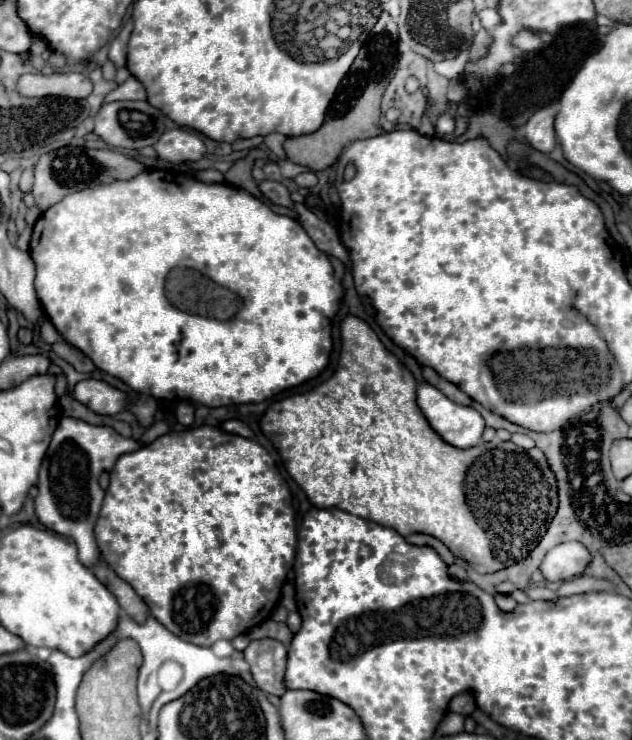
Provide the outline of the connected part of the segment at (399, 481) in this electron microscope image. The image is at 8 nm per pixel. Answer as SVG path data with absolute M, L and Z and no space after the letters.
M350 315L342 321L340 333L344 349L338 371L310 393L292 395L270 405L260 423L308 499L316 507L338 507L390 527L402 537L410 533L432 535L464 561L486 561L488 555L514 555L514 561L528 557L546 533L548 517L552 519L558 509L556 477L550 473L546 455L538 447L536 451L526 451L512 441L496 441L496 451L494 443L470 449L452 447L430 427L420 411L414 375L384 347L372 327Z

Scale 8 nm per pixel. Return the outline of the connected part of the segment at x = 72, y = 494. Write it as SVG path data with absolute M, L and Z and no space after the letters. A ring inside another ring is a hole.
M64 417L52 437L46 457L40 467L38 497L34 499L34 509L38 521L64 537L76 541L78 559L82 565L92 567L100 559L100 549L94 539L94 523L104 499L104 491L98 485L102 471L110 471L116 459L124 453L136 451L138 441L118 435L112 427L90 425L82 419Z

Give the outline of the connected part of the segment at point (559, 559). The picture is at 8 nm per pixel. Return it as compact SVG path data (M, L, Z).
M580 541L560 543L558 547L550 549L540 565L546 581L566 581L572 577L582 575L592 561L592 553Z

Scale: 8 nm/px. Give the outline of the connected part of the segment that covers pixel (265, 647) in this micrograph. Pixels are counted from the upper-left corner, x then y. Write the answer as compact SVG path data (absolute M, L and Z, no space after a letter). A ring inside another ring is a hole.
M274 639L250 641L244 649L244 659L250 665L254 683L264 693L282 695L286 691L284 671L286 671L286 647Z

